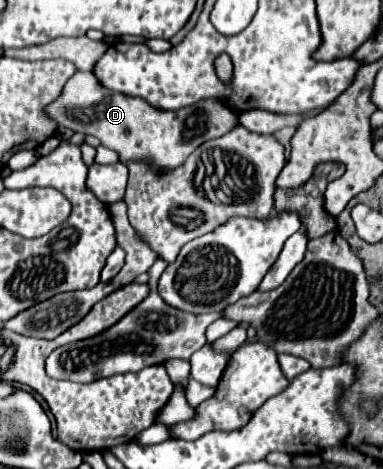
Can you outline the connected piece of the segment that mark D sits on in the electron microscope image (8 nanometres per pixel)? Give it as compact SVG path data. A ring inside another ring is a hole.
M82 71L68 79L60 97L54 99L44 113L64 115L70 119L72 131L98 137L104 147L118 153L120 163L128 165L128 161L148 161L156 171L180 167L204 141L218 139L236 127L236 115L216 99L200 101L180 111L160 111L138 97L104 89L92 73Z

